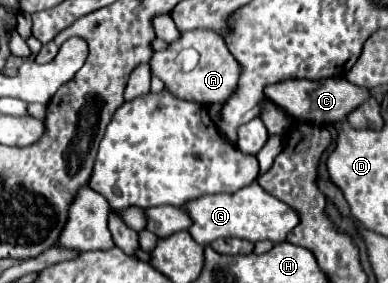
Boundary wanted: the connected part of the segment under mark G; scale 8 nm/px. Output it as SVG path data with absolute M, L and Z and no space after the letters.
M251 183L233 195L225 195L225 193L203 195L195 201L189 201L185 209L193 219L189 233L201 245L209 245L219 237L237 237L251 243L257 243L257 241L283 243L287 241L289 231L293 231L299 225L299 213L291 209L287 203L265 193L257 183Z

